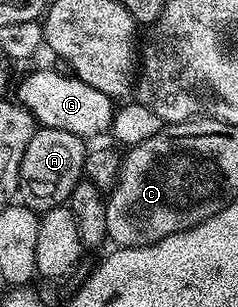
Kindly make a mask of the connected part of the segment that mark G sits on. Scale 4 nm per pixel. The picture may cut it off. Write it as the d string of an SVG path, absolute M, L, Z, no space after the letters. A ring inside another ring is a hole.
M31 71L19 83L19 106L30 111L39 127L65 129L80 137L99 135L108 130L113 114L113 99L98 92L85 81L70 77L66 79L55 71Z

